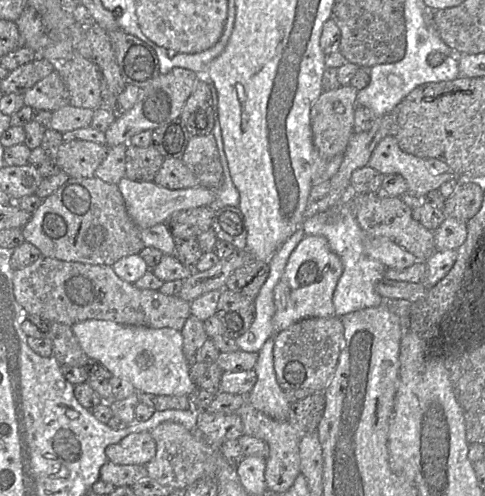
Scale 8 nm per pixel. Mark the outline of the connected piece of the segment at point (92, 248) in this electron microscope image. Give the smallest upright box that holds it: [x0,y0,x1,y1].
[21,176,145,266]

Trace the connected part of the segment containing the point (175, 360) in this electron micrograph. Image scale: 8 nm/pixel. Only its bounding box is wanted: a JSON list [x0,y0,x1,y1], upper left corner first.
[71,319,197,396]

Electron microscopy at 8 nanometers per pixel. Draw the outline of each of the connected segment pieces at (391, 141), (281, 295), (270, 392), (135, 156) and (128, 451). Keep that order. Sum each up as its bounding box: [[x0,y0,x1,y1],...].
[[368,135,456,197],[273,236,342,335],[246,336,290,421],[125,144,164,182],[105,432,156,465]]

